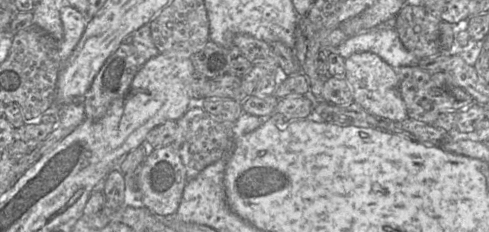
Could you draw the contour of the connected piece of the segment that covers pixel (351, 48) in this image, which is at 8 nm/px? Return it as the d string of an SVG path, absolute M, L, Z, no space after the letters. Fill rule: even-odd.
M373 28L346 39L335 49L325 49L337 53L344 59L358 52L372 52L394 69L416 66L419 59L409 52L401 42L395 28Z

